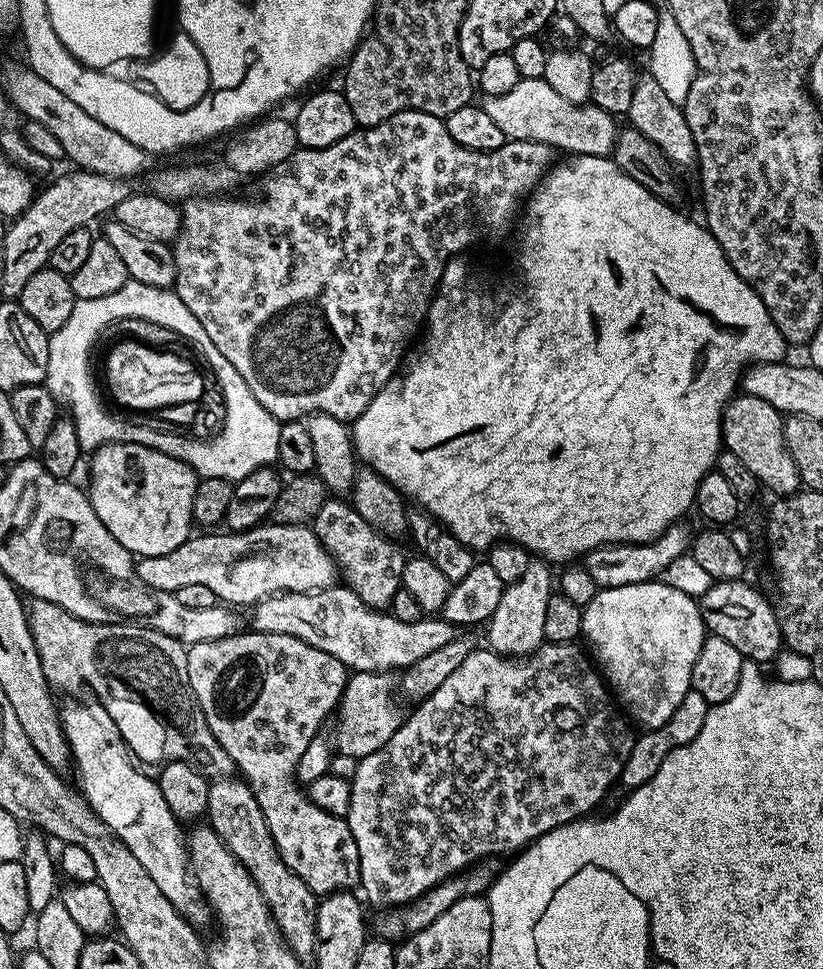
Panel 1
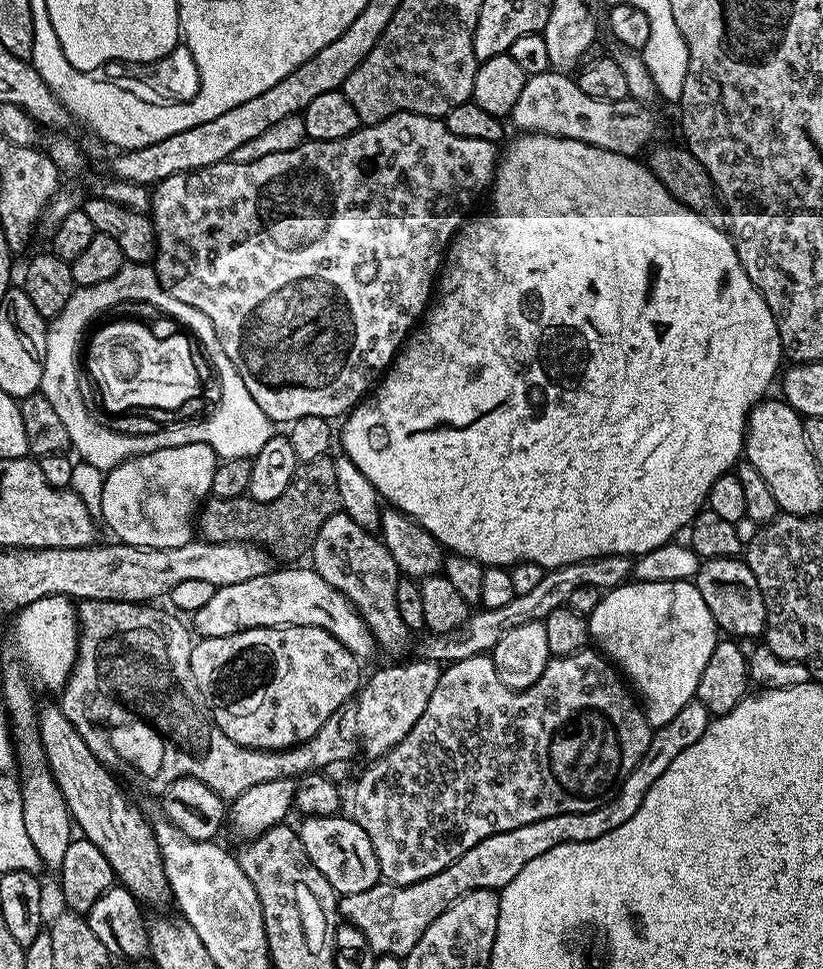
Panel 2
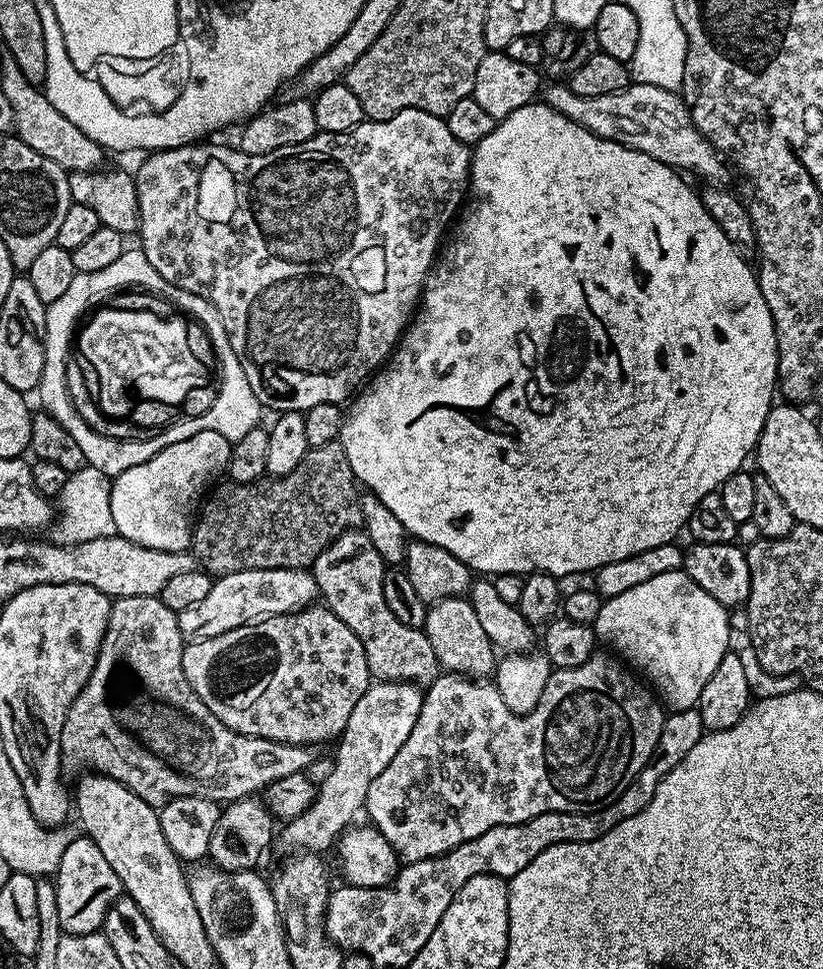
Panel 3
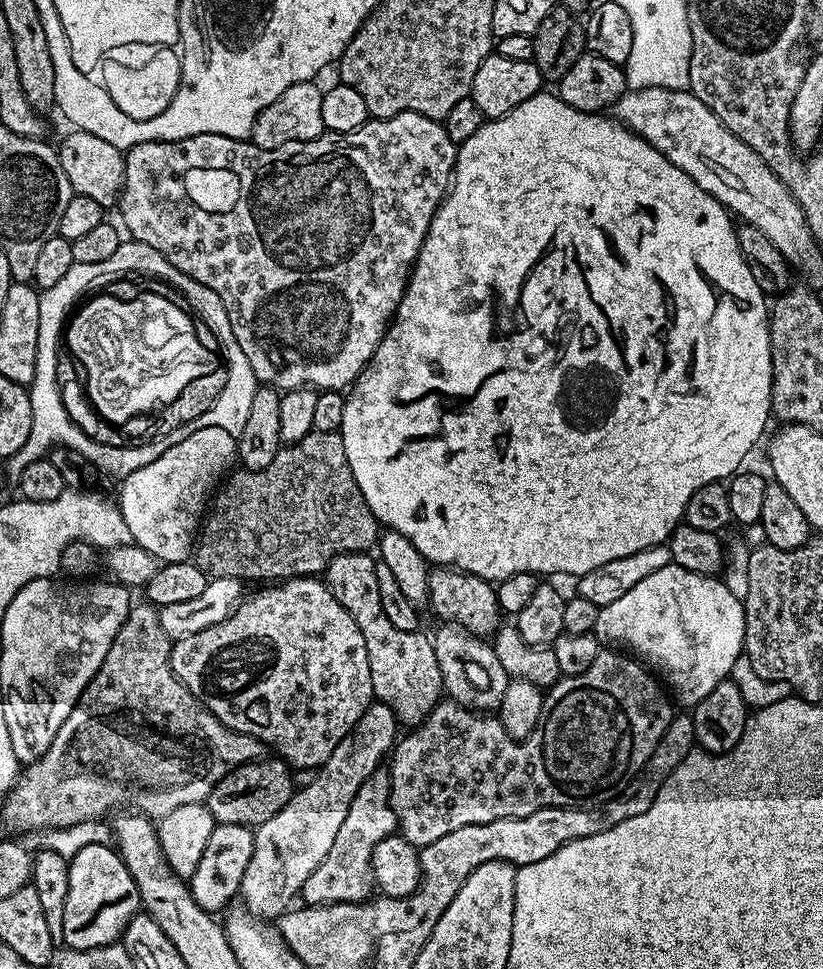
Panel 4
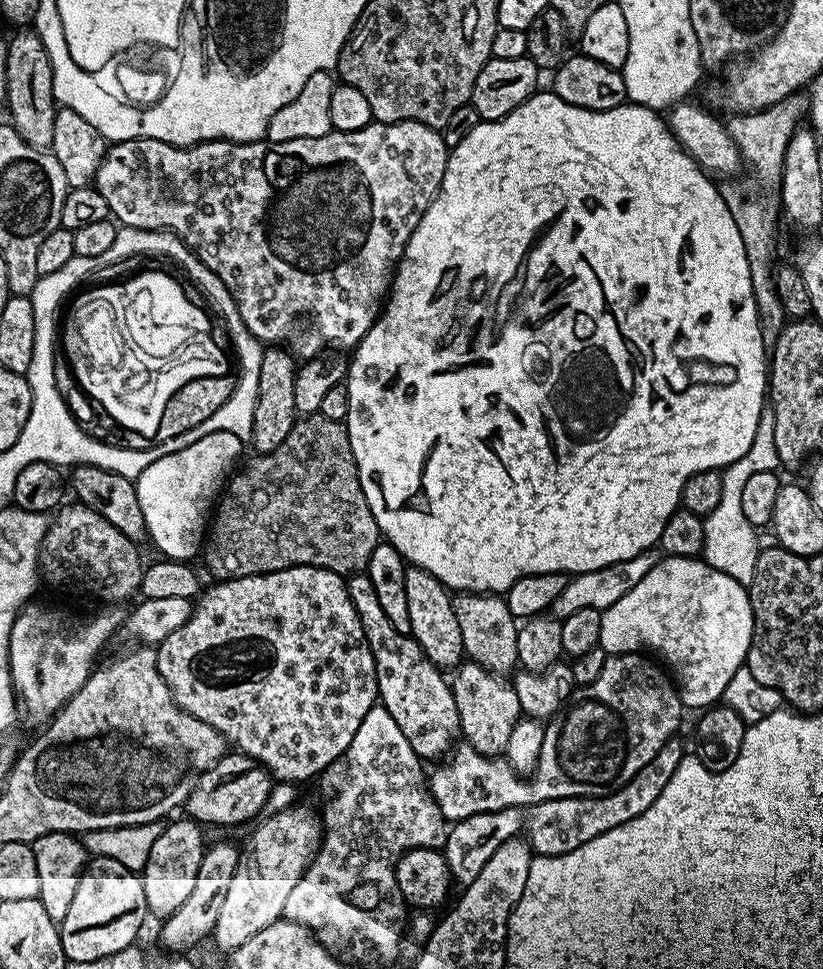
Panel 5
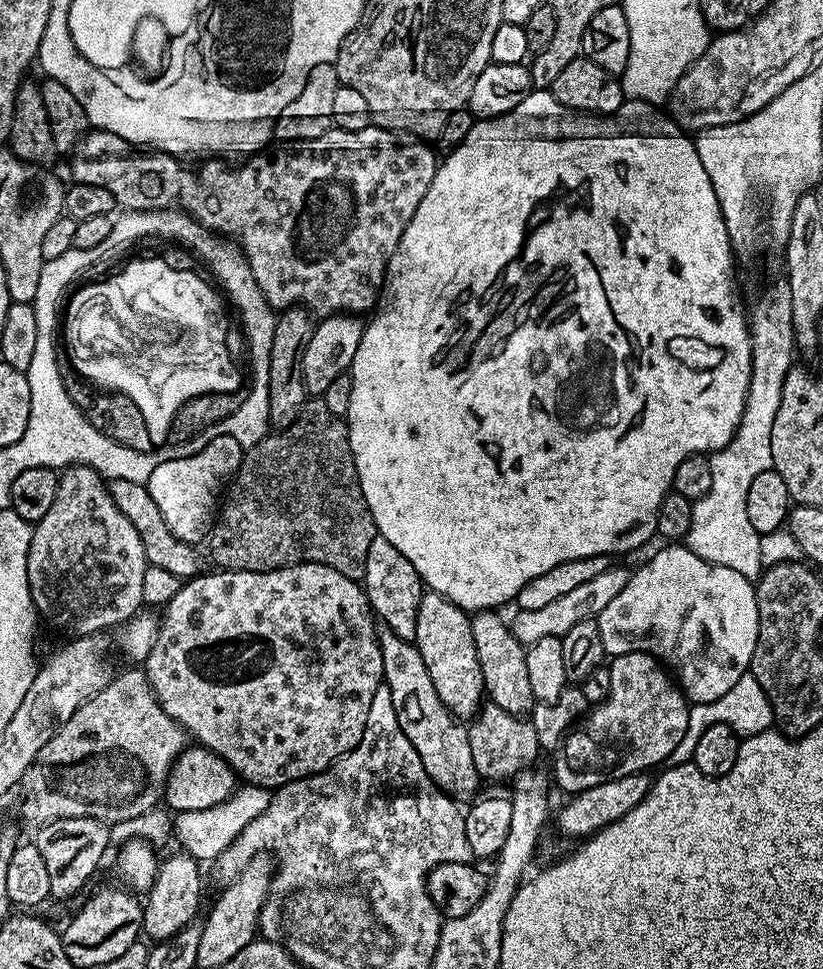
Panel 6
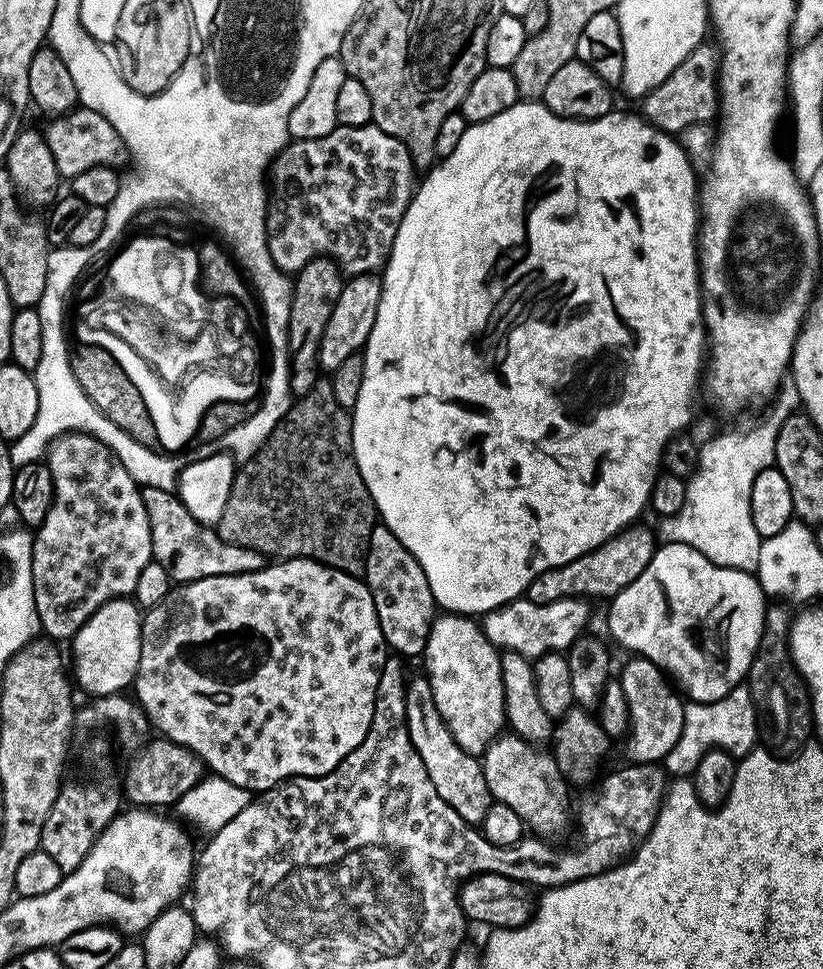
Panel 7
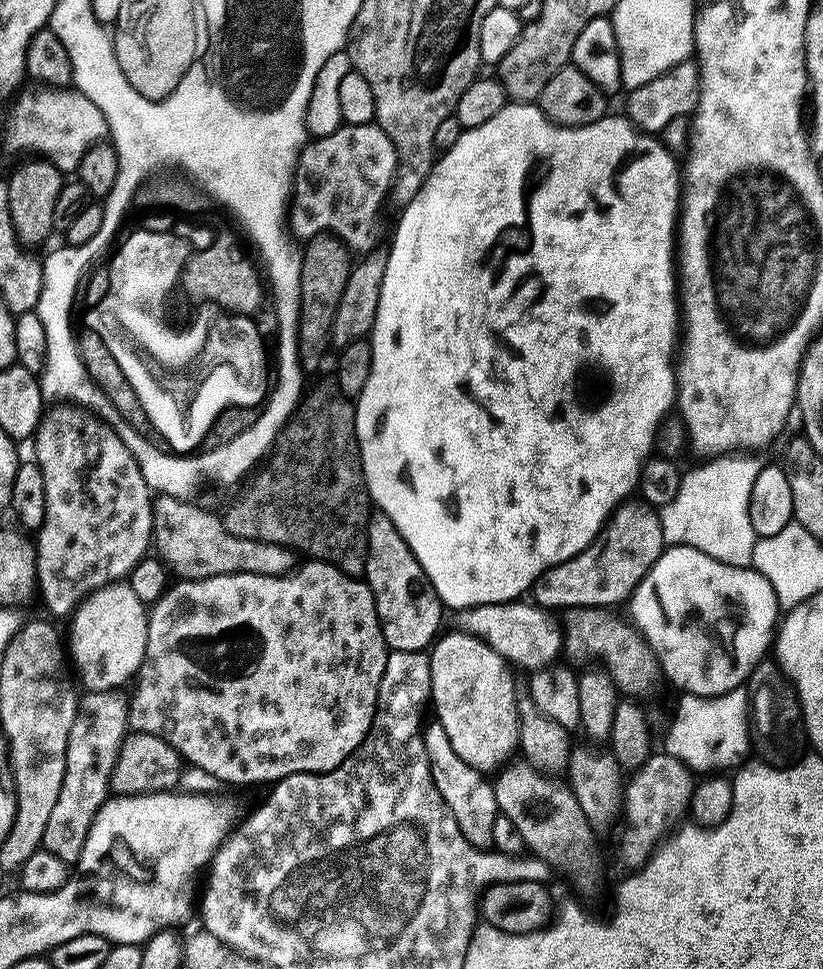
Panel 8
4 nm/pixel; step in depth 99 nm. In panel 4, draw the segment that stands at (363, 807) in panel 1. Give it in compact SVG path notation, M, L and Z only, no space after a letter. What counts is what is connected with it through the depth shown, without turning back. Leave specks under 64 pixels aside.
M602 650L590 662L590 670L582 670L582 674L561 675L547 689L544 715L525 740L515 740L495 715L445 699L391 753L390 803L396 811L399 835L419 850L462 826L522 818L549 808L596 808L610 802L646 766L673 715L673 701L661 681L639 659L616 650Z

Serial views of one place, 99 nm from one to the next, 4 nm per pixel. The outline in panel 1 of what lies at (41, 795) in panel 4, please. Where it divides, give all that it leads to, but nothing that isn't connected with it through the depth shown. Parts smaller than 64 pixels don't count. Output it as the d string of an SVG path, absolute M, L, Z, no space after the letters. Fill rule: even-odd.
M35 598L27 603L26 611L36 649L40 651L42 670L48 674L49 685L57 689L69 688L72 694L76 694L80 687L89 688L96 695L93 697L114 718L114 722L122 726L128 748L137 761L160 766L170 760L180 760L209 778L228 778L233 775L234 765L230 754L226 754L218 738L212 736L206 714L194 694L194 686L190 686L188 648L179 640L162 634L157 628L141 626L136 622L86 622L56 604ZM352 672L349 675L335 717L334 748L339 755L348 755L358 762L363 756L382 750L382 746L394 738L406 719L406 712L405 709L400 709L400 704L396 701L392 679L391 675L383 672Z

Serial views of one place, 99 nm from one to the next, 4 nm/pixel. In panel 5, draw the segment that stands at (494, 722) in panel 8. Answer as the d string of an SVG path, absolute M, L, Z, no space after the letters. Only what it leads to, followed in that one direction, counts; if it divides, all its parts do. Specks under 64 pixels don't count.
M415 566L405 567L406 607L410 613L410 634L422 646L426 658L441 670L452 670L465 659L462 646L462 630L458 630L458 618L454 618L453 597L449 589L434 574Z

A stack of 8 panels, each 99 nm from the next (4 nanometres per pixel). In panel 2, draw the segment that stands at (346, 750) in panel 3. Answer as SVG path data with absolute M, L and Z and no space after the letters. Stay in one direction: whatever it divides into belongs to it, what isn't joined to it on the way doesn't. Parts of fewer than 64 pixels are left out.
M419 659L409 664L380 668L369 680L367 677L363 681L354 702L354 711L358 740L368 758L385 756L393 746L402 742L402 738L406 738L406 734L410 734L410 730L414 730L414 722L422 718L422 710L426 710L426 702L430 702L430 694L434 694L434 686L438 686L442 668L437 661Z

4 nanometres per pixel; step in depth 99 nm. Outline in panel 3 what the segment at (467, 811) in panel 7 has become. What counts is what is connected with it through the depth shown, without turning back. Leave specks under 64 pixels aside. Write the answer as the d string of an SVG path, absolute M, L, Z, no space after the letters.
M362 530L343 532L318 558L310 569L316 579L317 593L324 596L323 603L354 634L358 634L358 642L362 642L362 650L366 650L366 666L369 677L381 680L407 680L417 686L427 686L441 675L442 669L434 654L434 646L430 646L430 638L419 628L411 628L398 618L394 618L394 610L386 606L384 593L384 573L386 565L382 554L374 550L374 542Z

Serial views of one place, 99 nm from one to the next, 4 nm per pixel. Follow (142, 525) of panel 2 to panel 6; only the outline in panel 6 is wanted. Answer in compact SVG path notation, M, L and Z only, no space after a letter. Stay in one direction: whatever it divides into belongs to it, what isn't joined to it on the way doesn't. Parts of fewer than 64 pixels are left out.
M229 436L214 438L214 442L195 450L197 452L189 451L182 458L159 464L146 485L150 498L154 498L154 502L158 502L158 510L162 510L162 518L166 518L166 526L170 526L182 542L193 546L199 545L199 540L201 543L211 533L218 501L239 470L246 451Z

